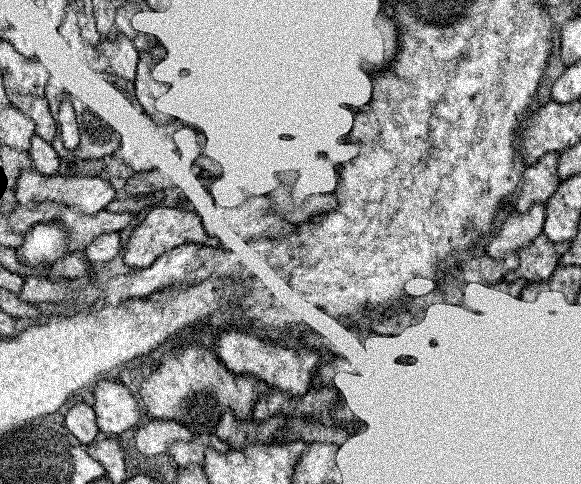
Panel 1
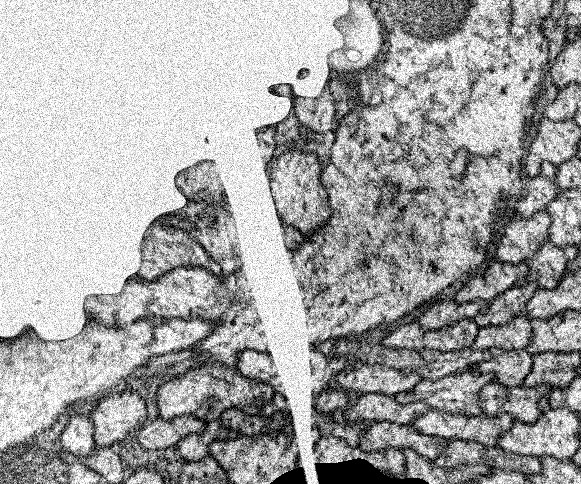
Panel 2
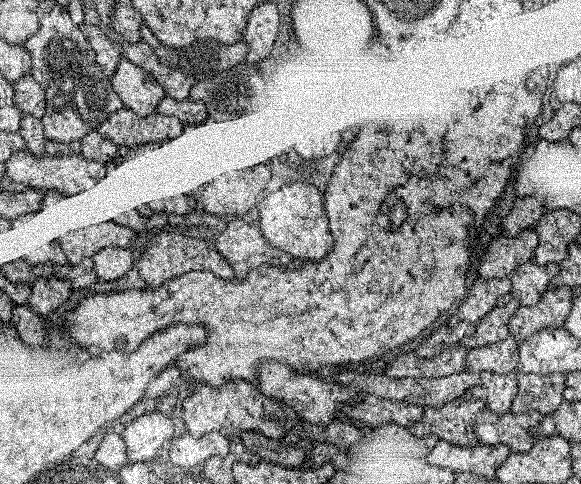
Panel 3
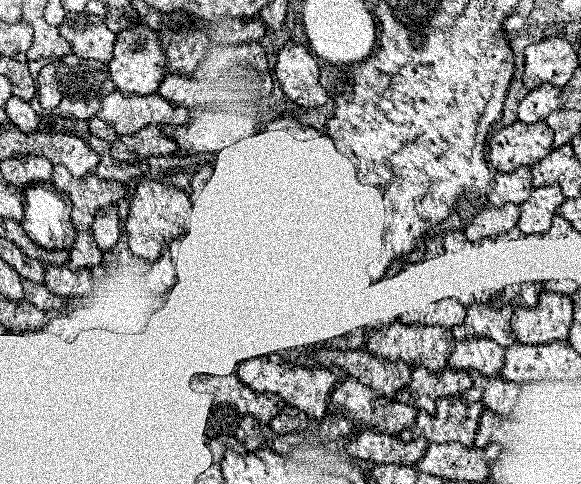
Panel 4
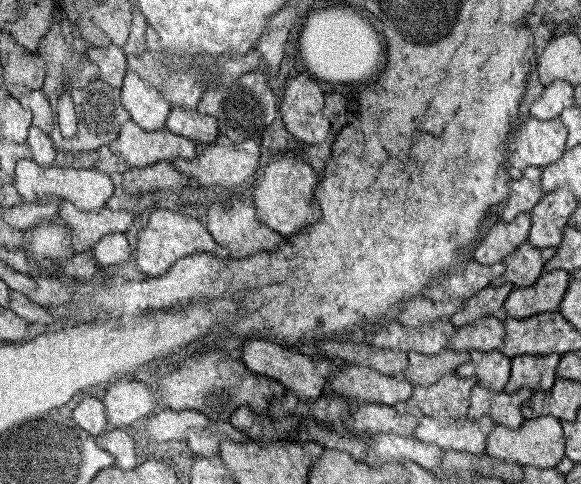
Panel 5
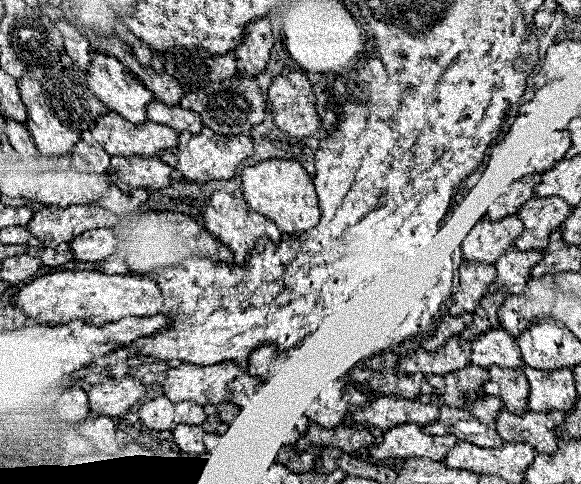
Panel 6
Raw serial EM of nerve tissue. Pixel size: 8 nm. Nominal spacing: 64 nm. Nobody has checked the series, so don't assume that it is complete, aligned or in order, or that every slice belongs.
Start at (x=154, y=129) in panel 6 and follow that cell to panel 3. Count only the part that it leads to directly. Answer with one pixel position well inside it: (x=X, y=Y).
(x=125, y=127)

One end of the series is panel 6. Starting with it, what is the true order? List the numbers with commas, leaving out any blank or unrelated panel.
6, 3, 2, 5, 1, 4

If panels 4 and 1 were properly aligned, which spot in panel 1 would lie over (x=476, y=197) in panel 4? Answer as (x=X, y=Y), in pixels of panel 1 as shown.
(x=496, y=202)

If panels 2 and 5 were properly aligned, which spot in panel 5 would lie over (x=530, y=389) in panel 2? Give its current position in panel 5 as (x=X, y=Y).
(x=512, y=395)

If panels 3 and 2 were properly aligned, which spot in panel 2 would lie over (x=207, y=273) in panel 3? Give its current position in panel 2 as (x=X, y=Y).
(x=197, y=273)

